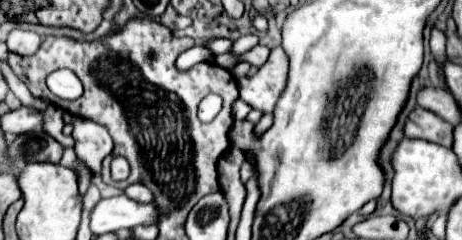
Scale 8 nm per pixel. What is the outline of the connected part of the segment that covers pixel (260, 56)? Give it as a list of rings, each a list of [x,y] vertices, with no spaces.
[[[255,45],[255,47],[249,49],[247,53],[239,55],[239,61],[247,61],[247,63],[251,63],[255,69],[259,69],[259,67],[267,61],[267,57],[269,57],[269,49],[267,49],[265,45]]]

